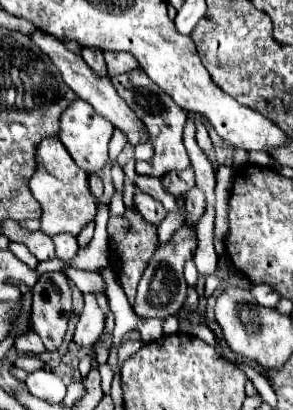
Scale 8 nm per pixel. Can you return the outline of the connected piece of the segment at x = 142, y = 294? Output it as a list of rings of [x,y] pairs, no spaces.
[[[181,226],[179,230],[173,232],[171,240],[163,246],[157,246],[153,258],[149,260],[149,266],[139,282],[135,302],[133,302],[133,312],[139,318],[167,318],[181,310],[185,298],[187,298],[187,282],[183,278],[183,266],[189,258],[193,258],[197,248],[197,236],[191,226]]]

